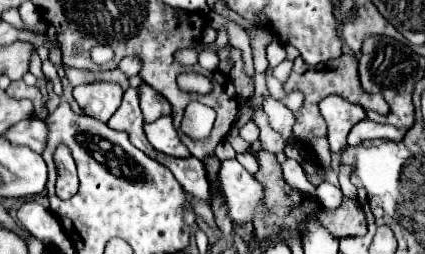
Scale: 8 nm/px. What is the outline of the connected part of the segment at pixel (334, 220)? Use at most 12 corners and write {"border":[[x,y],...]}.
{"border":[[344,197],[337,212],[315,206],[321,224],[336,238],[368,232],[357,200]]}

